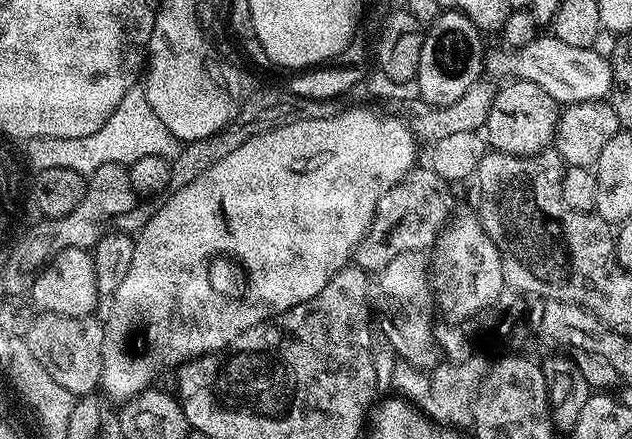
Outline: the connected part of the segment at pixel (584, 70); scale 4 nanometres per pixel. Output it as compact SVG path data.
M538 36L527 43L526 46L517 49L502 48L503 50L490 49L485 55L485 70L493 73L500 80L520 80L539 84L547 96L551 96L558 104L571 102L600 102L610 97L614 89L613 63L610 59L599 56L591 48L575 48L571 44L563 44L563 40L552 36Z

